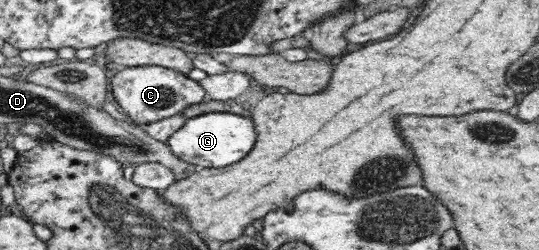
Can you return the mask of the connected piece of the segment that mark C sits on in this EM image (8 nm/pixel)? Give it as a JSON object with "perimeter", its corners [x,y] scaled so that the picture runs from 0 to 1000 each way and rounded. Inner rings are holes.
{"perimeter":[[[293,260],[232,268],[204,316],[204,360],[226,440],[252,492],[276,492],[330,460],[341,432],[386,396],[375,340],[345,292]]]}

